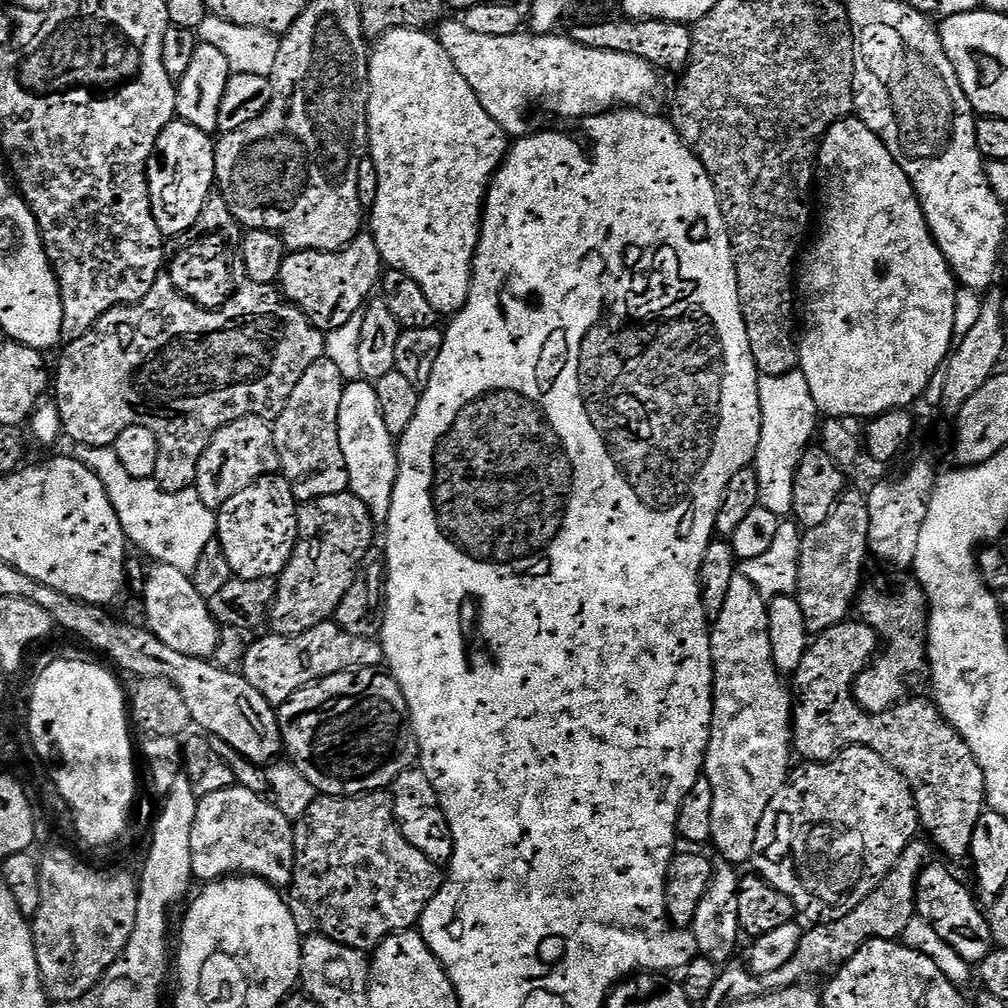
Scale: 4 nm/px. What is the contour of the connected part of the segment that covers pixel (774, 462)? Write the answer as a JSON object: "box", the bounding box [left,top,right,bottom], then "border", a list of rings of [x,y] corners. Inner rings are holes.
{"box":[754,370,818,518],"border":[[[798,370],[781,376],[761,375],[756,381],[760,403],[760,441],[754,457],[754,471],[760,491],[759,507],[784,518],[794,502],[794,474],[800,458],[809,447],[808,439],[818,432],[818,409],[809,396],[809,387]]]}

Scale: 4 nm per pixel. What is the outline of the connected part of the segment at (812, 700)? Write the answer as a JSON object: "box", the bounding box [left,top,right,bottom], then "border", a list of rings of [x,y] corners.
{"box":[790,618,985,845],"border":[[[859,618],[843,620],[819,633],[809,643],[806,654],[791,677],[790,688],[794,693],[792,718],[792,748],[804,762],[823,762],[836,755],[845,746],[859,746],[874,750],[904,780],[912,792],[916,820],[932,835],[931,843],[971,845],[976,819],[985,811],[984,775],[976,759],[970,754],[966,742],[950,727],[931,699],[904,700],[884,712],[865,712],[856,703],[854,685],[857,676],[868,667],[877,651],[878,637],[870,625]]]}

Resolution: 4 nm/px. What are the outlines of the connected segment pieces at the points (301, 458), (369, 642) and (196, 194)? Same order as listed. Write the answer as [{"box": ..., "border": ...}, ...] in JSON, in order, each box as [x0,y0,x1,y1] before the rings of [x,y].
[{"box":[272,358,349,502],"border":[[[321,358],[298,378],[298,386],[294,386],[285,409],[272,424],[279,471],[297,501],[307,502],[349,491],[348,471],[338,446],[338,406],[345,383],[334,362]]]},{"box":[242,622,385,706],"border":[[[334,622],[319,624],[297,636],[267,635],[245,647],[242,675],[273,706],[286,703],[300,688],[316,684],[327,676],[353,672],[356,668],[379,669],[385,663],[384,648],[379,639],[346,634],[346,630]]]},{"box":[148,119,216,237],"border":[[[182,119],[168,124],[158,138],[148,159],[148,197],[152,217],[165,237],[180,236],[196,224],[204,212],[208,195],[213,195],[216,178],[214,140],[209,133],[190,126]]]}]

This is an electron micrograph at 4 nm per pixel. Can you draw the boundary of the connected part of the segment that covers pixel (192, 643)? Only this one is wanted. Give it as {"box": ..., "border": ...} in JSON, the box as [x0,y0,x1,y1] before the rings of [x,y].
{"box":[144,563,218,657],"border":[[[153,563],[151,567],[144,580],[144,616],[148,619],[148,631],[166,642],[170,650],[178,650],[178,654],[207,657],[218,640],[218,625],[208,612],[207,599],[198,594],[189,573],[165,564]]]}

